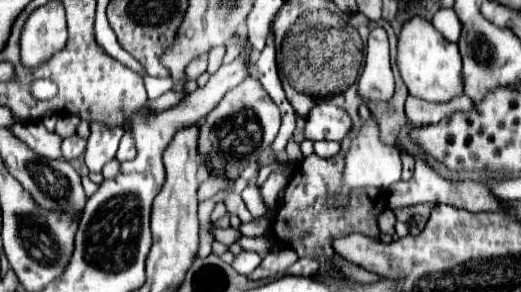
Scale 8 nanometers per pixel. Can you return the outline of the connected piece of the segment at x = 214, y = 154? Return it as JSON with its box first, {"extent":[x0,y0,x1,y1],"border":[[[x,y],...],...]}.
{"extent":[198,76,280,180],"border":[[[248,76],[242,84],[228,90],[228,94],[224,94],[220,104],[206,118],[202,118],[202,122],[198,124],[198,130],[200,130],[198,154],[204,158],[204,164],[208,166],[210,176],[218,176],[218,172],[224,170],[224,174],[222,174],[224,178],[236,180],[236,178],[240,178],[242,170],[250,162],[256,162],[260,152],[266,150],[274,142],[274,138],[278,134],[278,128],[280,128],[280,110],[278,110],[278,106],[268,98],[268,94],[260,86],[260,82],[256,78],[252,78],[252,76]]]}

